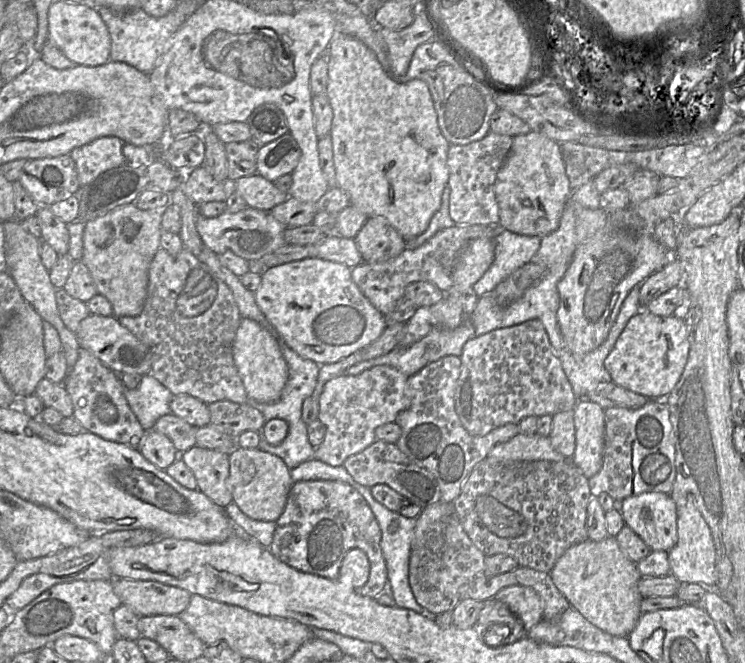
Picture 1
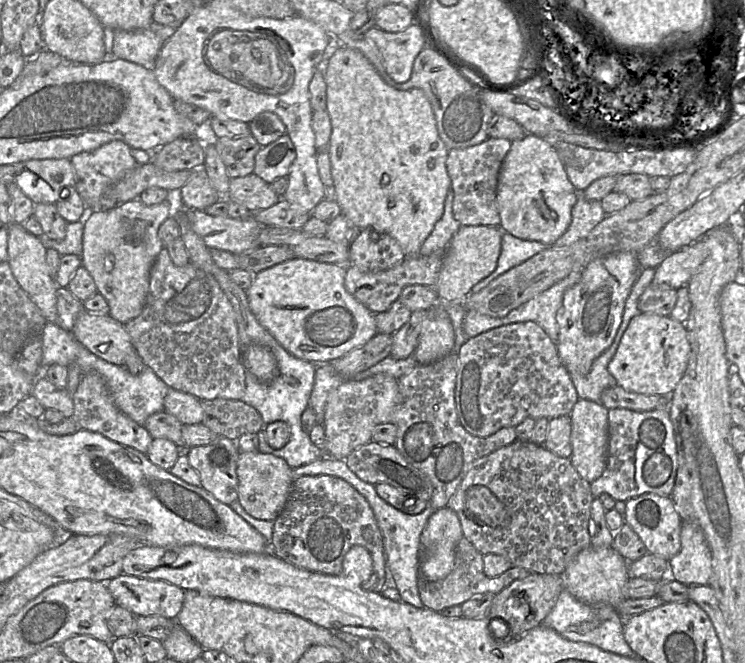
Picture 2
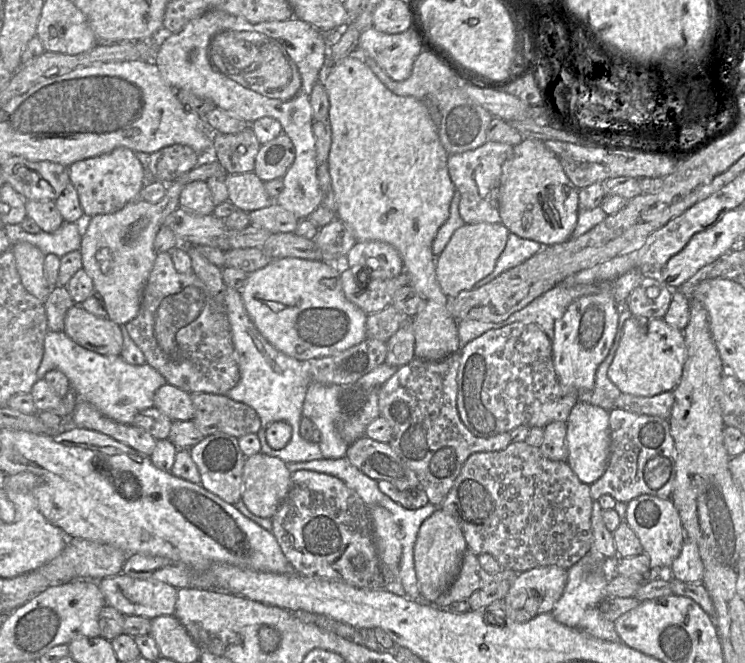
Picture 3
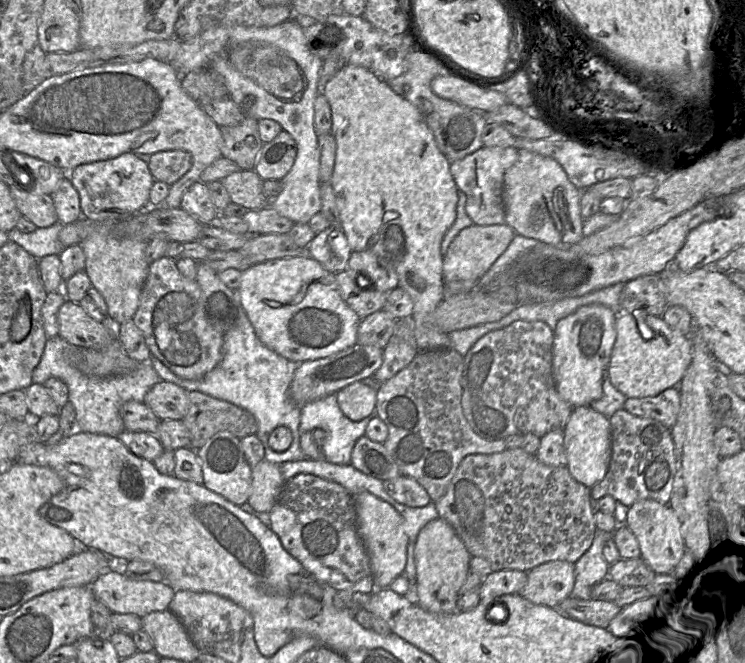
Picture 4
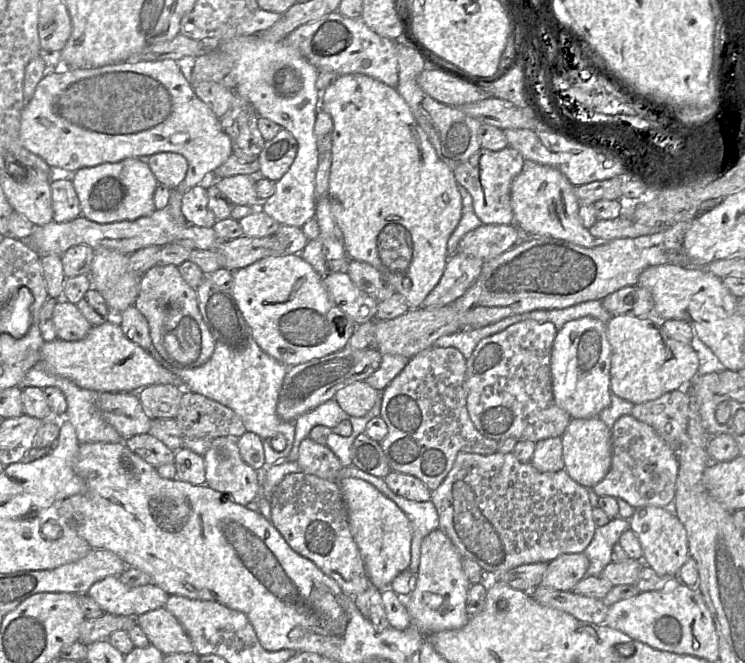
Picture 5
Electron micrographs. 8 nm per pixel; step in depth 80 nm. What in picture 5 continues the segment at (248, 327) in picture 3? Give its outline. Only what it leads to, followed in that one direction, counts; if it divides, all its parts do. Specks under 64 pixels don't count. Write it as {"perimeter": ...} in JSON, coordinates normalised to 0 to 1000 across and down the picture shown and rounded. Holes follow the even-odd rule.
{"perimeter":[[[338,505],[333,522],[325,528],[290,517],[281,543],[267,554],[240,557],[228,552],[247,588],[270,594],[311,617],[326,635],[330,650],[340,652],[352,662],[356,703],[373,700],[376,692],[388,686],[395,668],[396,640],[380,635],[370,623],[374,590],[388,554],[356,532]],[[370,655],[379,655],[384,661],[384,674],[376,682],[366,679],[361,668],[361,662]]]}

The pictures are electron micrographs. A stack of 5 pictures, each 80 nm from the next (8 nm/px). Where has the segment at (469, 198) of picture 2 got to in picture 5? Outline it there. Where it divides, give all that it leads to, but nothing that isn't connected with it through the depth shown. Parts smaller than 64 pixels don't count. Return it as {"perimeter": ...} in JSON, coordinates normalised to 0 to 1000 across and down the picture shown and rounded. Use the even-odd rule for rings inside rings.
{"perimeter":[[[683,220],[670,228],[646,223],[608,256],[611,271],[634,296],[636,318],[650,339],[690,336],[685,300],[686,279],[699,259],[703,243],[701,234]]]}

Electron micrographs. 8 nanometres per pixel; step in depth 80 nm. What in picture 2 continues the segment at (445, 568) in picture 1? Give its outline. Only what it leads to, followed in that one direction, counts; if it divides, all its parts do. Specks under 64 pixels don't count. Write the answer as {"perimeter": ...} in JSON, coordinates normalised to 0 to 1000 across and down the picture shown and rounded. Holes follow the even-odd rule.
{"perimeter":[[[621,810],[613,821],[611,830],[609,855],[596,873],[591,876],[574,876],[562,864],[562,899],[572,917],[591,923],[600,916],[619,913],[621,908],[640,896],[667,896],[689,876],[703,873],[713,864],[713,861],[699,855],[686,855],[667,870],[652,869],[650,866],[648,836],[646,836],[631,816]]]}

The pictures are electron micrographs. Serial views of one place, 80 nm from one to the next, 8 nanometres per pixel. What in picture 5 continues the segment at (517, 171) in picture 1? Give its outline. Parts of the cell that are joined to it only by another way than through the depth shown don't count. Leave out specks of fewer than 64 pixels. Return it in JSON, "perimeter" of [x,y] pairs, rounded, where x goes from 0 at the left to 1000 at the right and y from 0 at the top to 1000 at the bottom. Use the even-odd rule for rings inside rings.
{"perimeter":[[[705,241],[699,259],[686,279],[686,311],[690,338],[714,356],[740,356],[788,374],[805,367],[795,356],[777,327],[779,305],[770,291],[770,281],[749,255]]]}

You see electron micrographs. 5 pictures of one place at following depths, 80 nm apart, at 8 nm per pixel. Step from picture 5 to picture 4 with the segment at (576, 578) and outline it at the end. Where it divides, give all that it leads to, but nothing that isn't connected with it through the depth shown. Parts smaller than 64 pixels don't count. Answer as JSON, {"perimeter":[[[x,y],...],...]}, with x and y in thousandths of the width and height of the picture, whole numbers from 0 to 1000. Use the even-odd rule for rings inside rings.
{"perimeter":[[[745,845],[721,854],[707,866],[707,879],[698,897],[721,913],[749,917],[772,881],[772,851]]]}

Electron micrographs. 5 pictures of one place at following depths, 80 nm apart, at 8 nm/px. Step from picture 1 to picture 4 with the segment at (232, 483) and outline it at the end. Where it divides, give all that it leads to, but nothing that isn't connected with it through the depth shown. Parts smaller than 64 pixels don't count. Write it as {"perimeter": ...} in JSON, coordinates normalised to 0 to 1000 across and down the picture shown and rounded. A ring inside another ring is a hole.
{"perimeter":[[[353,692],[338,704],[337,738],[332,759],[344,772],[362,772],[381,729],[374,701]]]}

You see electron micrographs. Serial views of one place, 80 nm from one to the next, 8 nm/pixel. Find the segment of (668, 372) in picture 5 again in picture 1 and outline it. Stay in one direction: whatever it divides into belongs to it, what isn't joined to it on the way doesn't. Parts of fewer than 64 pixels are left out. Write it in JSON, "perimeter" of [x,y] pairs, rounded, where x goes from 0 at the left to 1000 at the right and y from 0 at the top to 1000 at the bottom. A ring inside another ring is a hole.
{"perimeter":[[[860,466],[847,478],[811,552],[826,579],[870,602],[893,602],[911,575],[922,548],[926,519],[918,483],[878,475]]]}

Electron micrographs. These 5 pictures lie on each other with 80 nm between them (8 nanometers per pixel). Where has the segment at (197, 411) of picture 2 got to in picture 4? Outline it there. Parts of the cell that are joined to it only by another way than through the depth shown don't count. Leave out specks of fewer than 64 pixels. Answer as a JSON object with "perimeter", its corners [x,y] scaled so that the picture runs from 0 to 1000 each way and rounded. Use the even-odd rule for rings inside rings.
{"perimeter":[[[215,575],[195,596],[196,609],[216,633],[244,633],[252,620],[251,590],[231,576]]]}

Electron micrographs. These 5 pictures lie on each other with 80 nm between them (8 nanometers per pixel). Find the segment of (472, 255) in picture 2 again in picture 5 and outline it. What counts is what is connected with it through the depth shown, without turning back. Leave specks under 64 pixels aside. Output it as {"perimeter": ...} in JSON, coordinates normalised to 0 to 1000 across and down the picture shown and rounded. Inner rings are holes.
{"perimeter":[[[646,339],[624,353],[613,380],[635,385],[654,394],[662,391],[695,367],[698,347],[693,339]]]}

